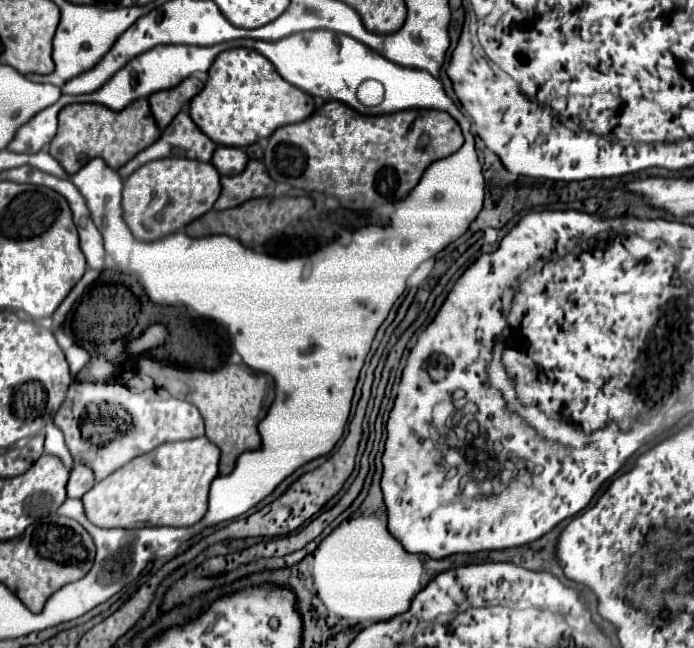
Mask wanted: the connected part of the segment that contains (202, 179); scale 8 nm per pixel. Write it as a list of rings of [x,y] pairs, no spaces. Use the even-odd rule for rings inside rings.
[[[160,158],[138,168],[122,190],[124,220],[138,240],[152,242],[182,230],[192,220],[212,210],[220,196],[220,174],[210,162],[188,158]]]

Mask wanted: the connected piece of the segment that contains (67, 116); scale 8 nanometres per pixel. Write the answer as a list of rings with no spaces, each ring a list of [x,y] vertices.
[[[136,100],[122,112],[110,110],[102,104],[72,104],[60,112],[58,120],[60,126],[50,142],[50,154],[68,174],[78,172],[92,158],[102,158],[110,168],[118,170],[160,138],[160,128],[156,126],[148,100]]]

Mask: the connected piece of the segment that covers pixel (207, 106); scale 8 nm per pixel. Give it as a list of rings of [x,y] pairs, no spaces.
[[[234,48],[218,54],[218,58],[208,70],[208,80],[202,92],[194,96],[194,100],[190,102],[192,120],[206,136],[210,136],[210,140],[214,140],[218,146],[238,146],[238,148],[250,146],[262,138],[270,138],[270,134],[276,128],[302,122],[312,112],[314,112],[314,98],[310,94],[304,94],[296,86],[288,84],[286,80],[282,80],[282,76],[278,76],[274,66],[262,54],[248,48]]]

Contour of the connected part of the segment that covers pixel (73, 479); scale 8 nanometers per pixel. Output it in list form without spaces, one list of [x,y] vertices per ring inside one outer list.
[[[76,464],[68,480],[68,498],[82,498],[94,486],[94,472],[88,466]]]

